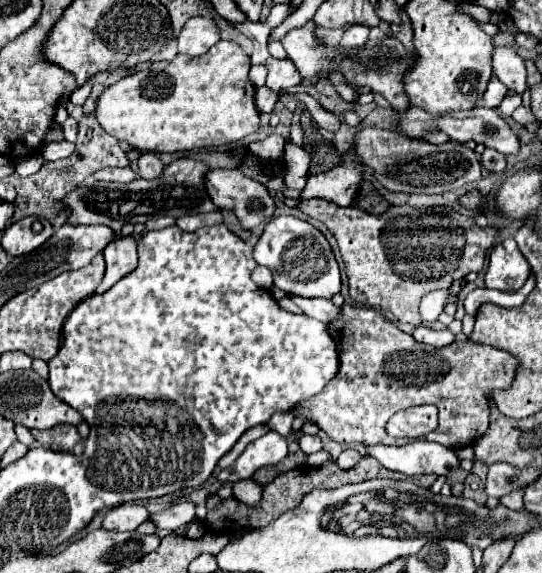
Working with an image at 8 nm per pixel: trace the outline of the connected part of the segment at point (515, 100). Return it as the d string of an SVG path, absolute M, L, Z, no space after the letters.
M514 93L512 95L507 95L504 97L500 106L498 106L499 111L505 117L510 117L514 110L519 107L522 103L522 98L520 95Z

